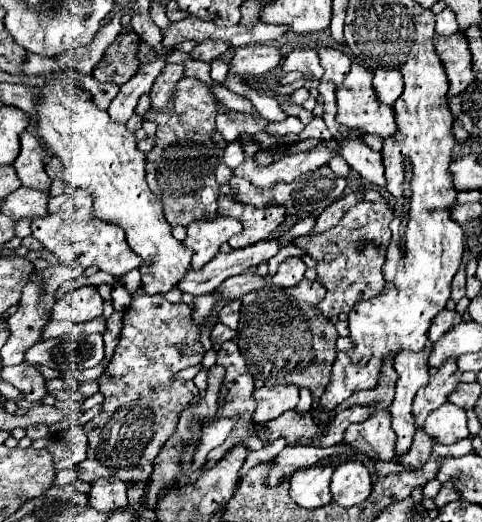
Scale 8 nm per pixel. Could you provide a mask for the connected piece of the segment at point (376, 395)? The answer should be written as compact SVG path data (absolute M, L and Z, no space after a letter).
M389 353L383 359L383 367L379 373L379 383L373 389L367 391L355 391L345 403L341 403L335 413L343 411L343 409L351 409L355 405L361 407L369 407L371 411L379 411L379 409L389 409L393 395L395 395L395 384L397 381L397 373L393 371L393 355Z

